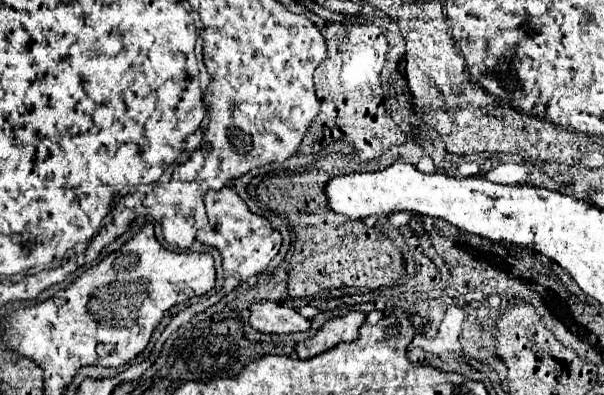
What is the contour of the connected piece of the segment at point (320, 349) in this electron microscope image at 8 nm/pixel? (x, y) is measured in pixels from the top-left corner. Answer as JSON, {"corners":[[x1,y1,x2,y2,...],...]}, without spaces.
{"corners":[[350,311,346,315,338,315,334,319,328,319,314,337,300,341,296,345,298,359,312,359,320,353,326,353,328,349,336,347,342,341,352,341,358,337,360,325,366,321,366,315,362,311]]}

